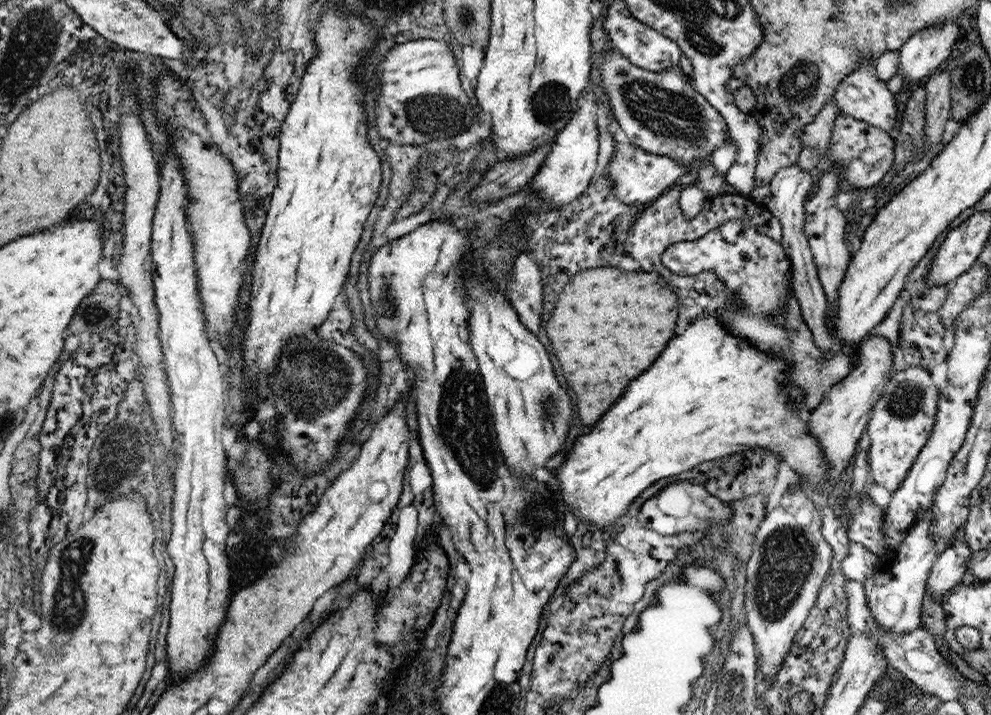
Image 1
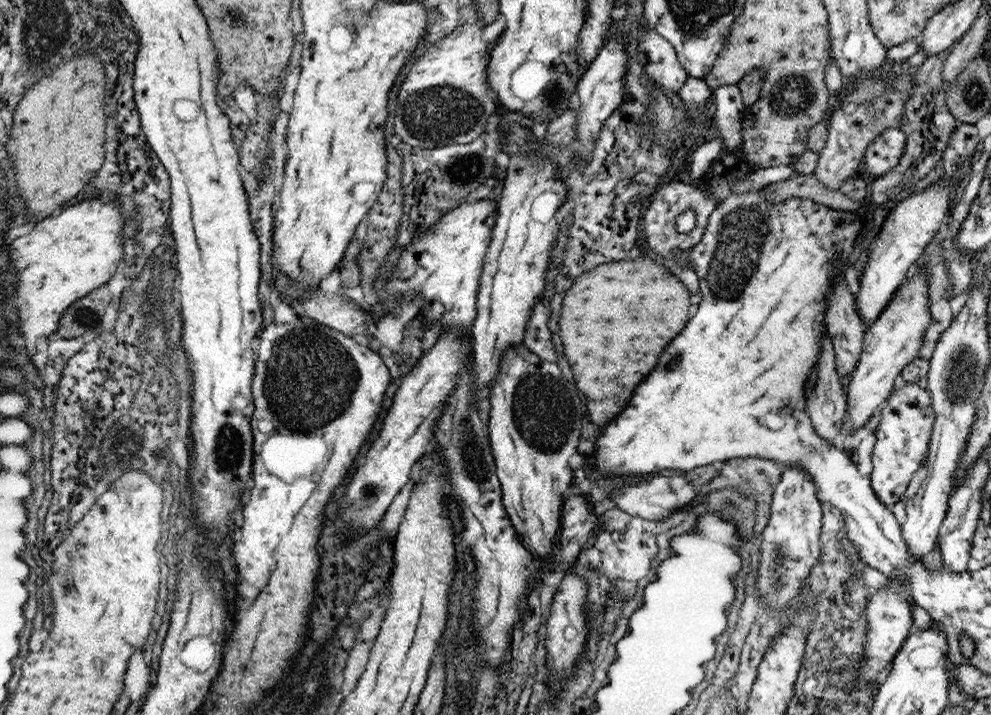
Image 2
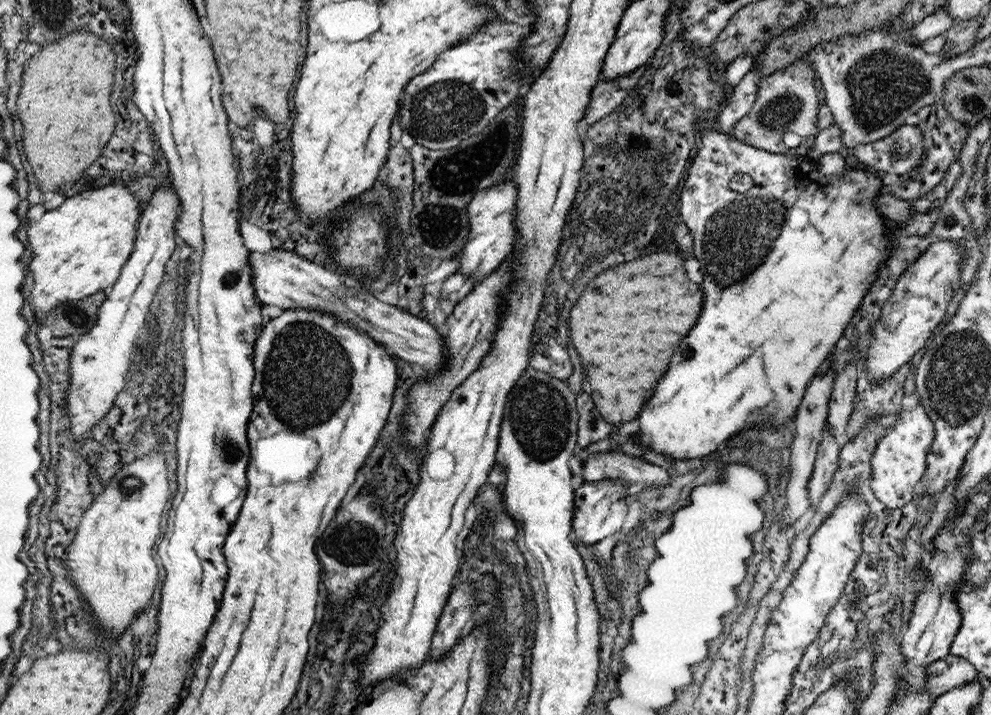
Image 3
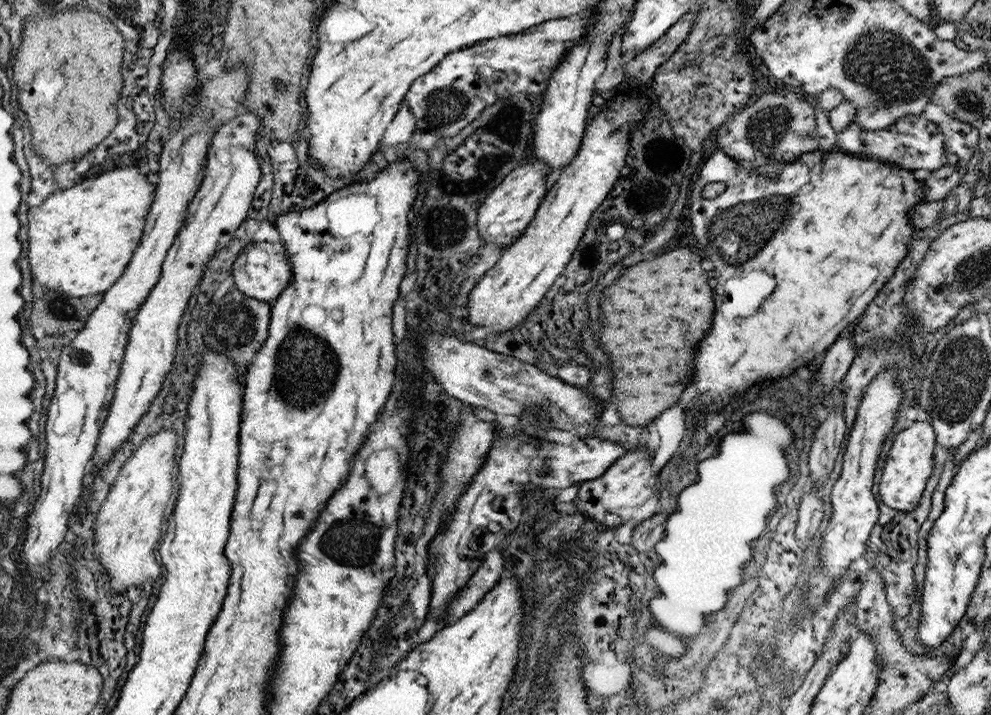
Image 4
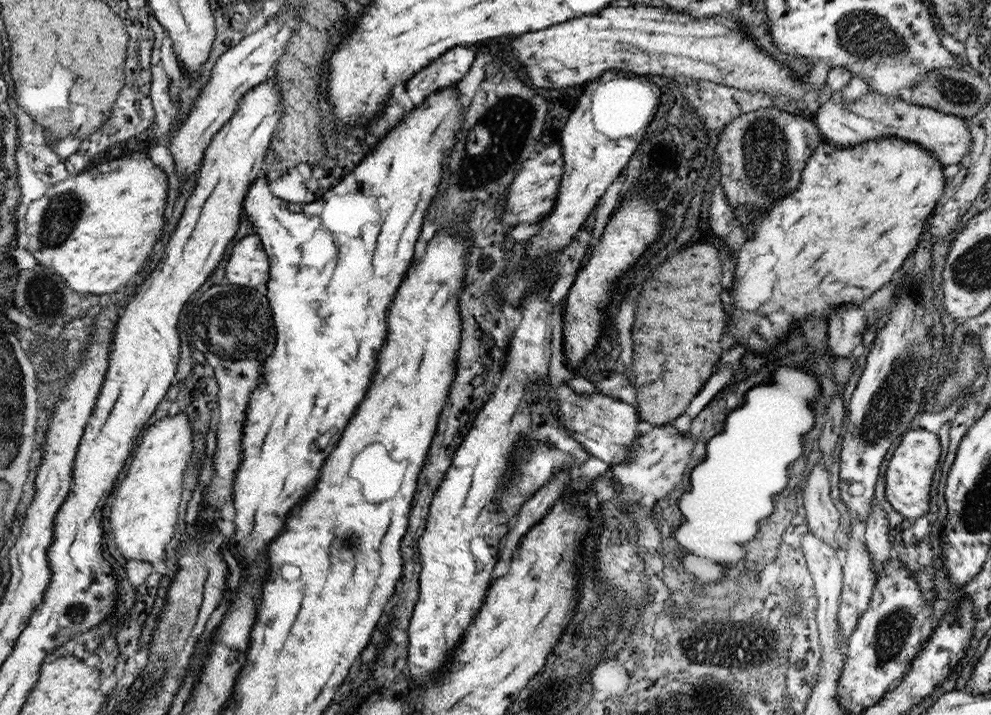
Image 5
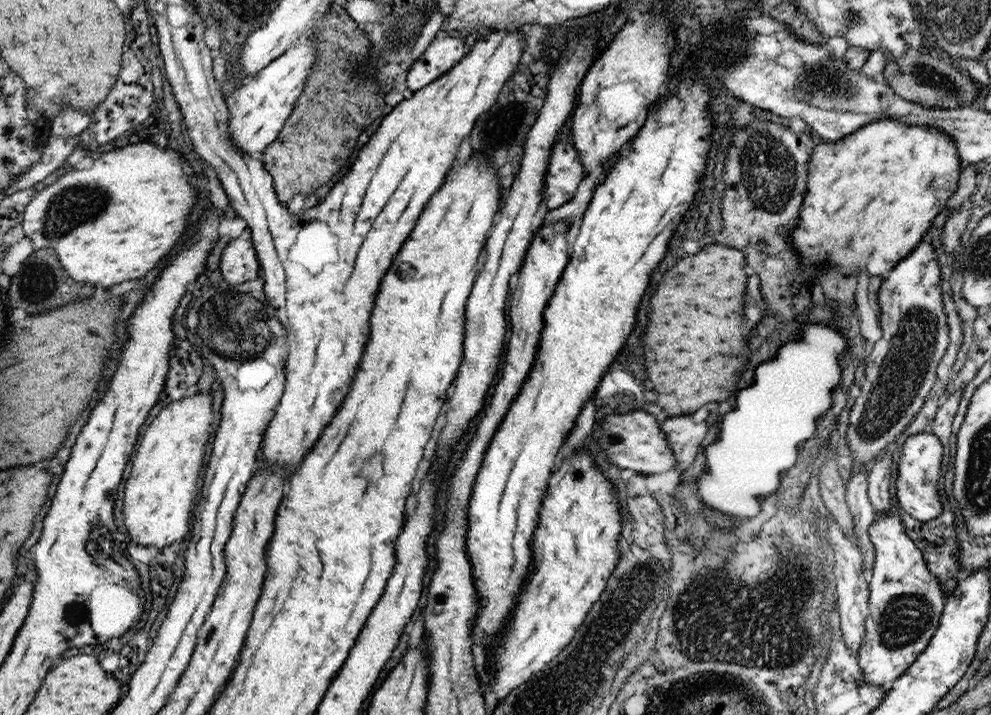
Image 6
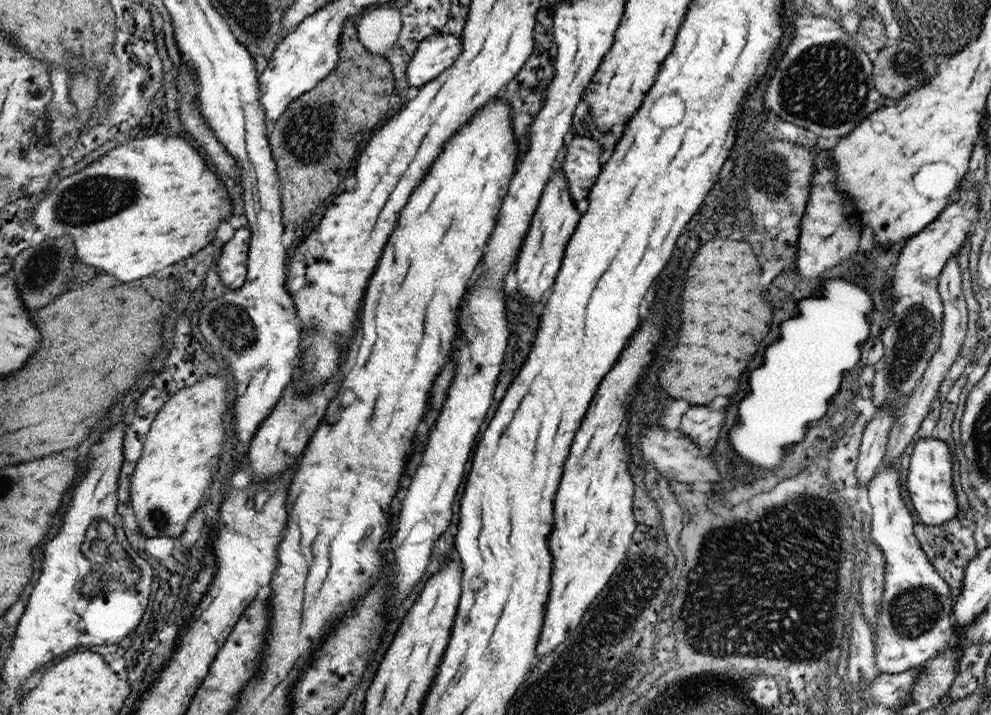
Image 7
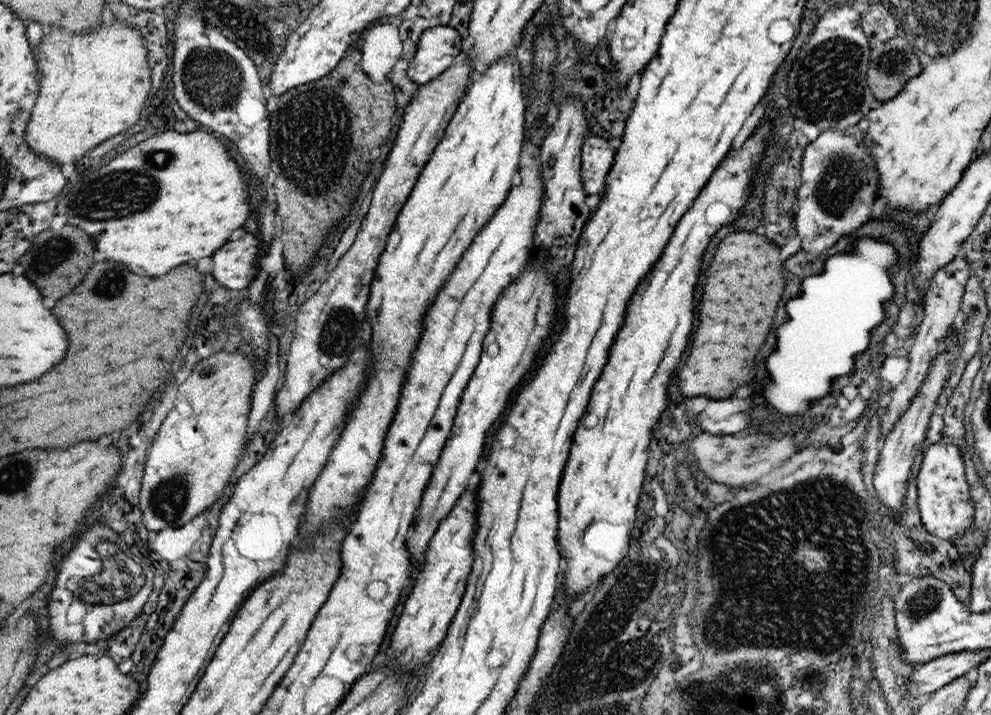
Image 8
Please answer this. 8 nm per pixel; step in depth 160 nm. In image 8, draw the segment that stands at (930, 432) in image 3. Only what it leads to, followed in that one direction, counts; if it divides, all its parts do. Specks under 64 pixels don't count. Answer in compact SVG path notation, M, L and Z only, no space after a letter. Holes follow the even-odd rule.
M943 440L925 450L916 482L922 524L931 535L953 540L972 526L975 508L964 470L966 468L958 446Z

